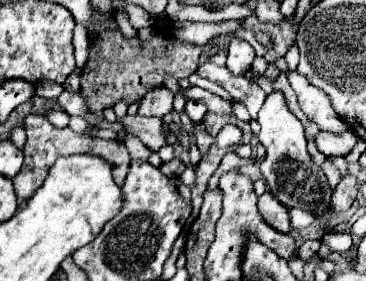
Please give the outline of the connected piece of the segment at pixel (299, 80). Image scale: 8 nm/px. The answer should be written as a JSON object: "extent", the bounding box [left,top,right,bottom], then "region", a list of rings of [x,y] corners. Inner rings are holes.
{"extent":[275,57,348,134],"region":[[[283,57],[276,59],[275,65],[280,71],[288,72],[286,76],[290,80],[290,86],[294,88],[294,92],[298,96],[300,108],[304,110],[304,114],[312,122],[316,122],[320,126],[320,130],[336,132],[336,134],[348,130],[348,124],[336,114],[336,110],[332,110],[330,98],[320,88],[312,86],[302,74],[298,74],[296,71],[290,72]]]}

